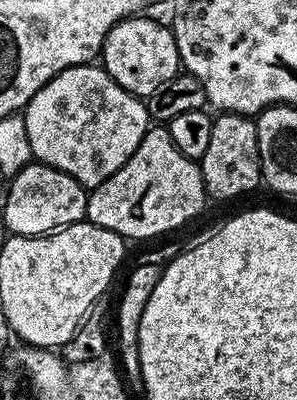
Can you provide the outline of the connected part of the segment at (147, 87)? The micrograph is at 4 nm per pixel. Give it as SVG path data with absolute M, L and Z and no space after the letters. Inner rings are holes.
M143 18L122 19L113 25L103 41L101 52L101 66L113 81L140 97L151 95L157 85L165 85L169 77L180 74L181 71L177 41L170 26L163 24L162 27L155 19Z

